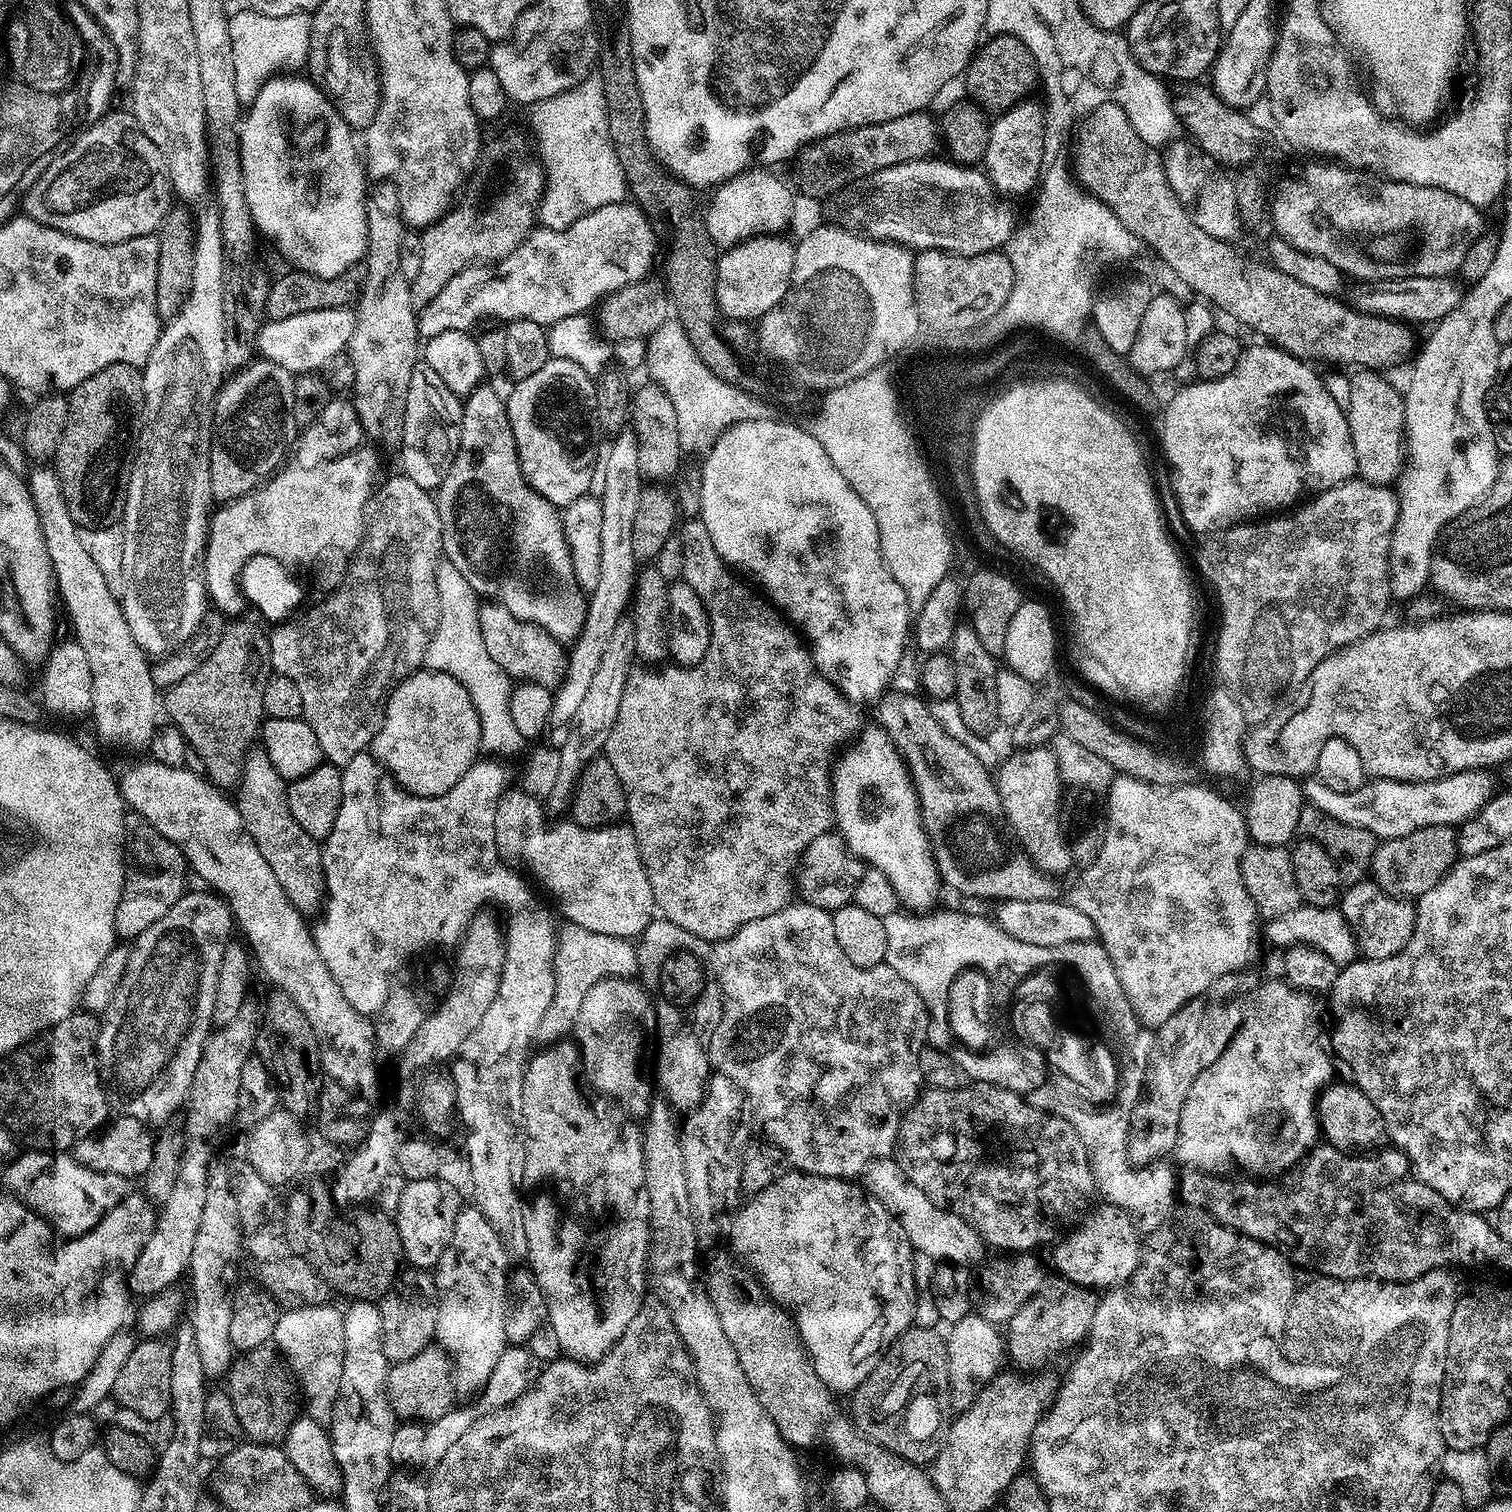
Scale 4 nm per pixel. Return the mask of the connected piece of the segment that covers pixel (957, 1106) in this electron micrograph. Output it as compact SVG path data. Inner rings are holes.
M972 1082L968 1087L958 1090L928 1088L921 1091L916 1103L904 1113L904 1119L900 1122L898 1163L900 1169L906 1174L906 1178L910 1178L910 1182L914 1182L914 1186L918 1186L918 1190L922 1190L926 1198L930 1198L930 1202L934 1202L942 1210L953 1212L958 1218L965 1220L979 1234L989 1249L1001 1248L1004 1252L1012 1252L1011 1254L1028 1254L1036 1250L1032 1248L1038 1247L1039 1244L1051 1245L1057 1237L1080 1223L1085 1213L1093 1207L1092 1199L1097 1199L1098 1196L1088 1145L1085 1144L1071 1119L1067 1116L1058 1116L1046 1109L1039 1109L1038 1106L1032 1105L1008 1088L1001 1088L998 1084Z

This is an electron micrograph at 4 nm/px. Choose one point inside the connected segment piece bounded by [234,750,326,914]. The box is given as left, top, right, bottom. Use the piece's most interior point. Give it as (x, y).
(294, 856)

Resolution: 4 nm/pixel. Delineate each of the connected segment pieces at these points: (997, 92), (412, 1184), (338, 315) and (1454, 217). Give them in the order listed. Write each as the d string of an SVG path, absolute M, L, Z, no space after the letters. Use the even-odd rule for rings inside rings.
M993 35L977 47L976 54L968 63L962 83L968 87L967 95L989 114L999 114L1020 103L1038 81L1038 69L1030 50L1018 38Z
M439 1179L407 1181L396 1200L394 1219L402 1242L402 1256L416 1270L435 1269L450 1242L454 1222L461 1209L461 1205L456 1204L455 1190L440 1183Z
M353 307L327 308L291 315L290 318L265 321L254 338L254 346L263 359L282 366L294 376L317 373L329 367L348 347L357 328L357 316Z
M1320 158L1313 160L1316 160L1313 164L1282 181L1276 193L1274 188L1270 196L1270 222L1272 218L1275 235L1292 249L1326 259L1345 277L1383 282L1452 276L1463 269L1466 250L1470 250L1470 246L1480 238L1480 233L1485 231L1481 209L1466 202L1466 198L1458 198L1458 194L1450 194L1434 186L1390 180L1375 171L1349 168L1339 162L1325 162ZM1460 224L1464 224L1463 230L1458 230Z

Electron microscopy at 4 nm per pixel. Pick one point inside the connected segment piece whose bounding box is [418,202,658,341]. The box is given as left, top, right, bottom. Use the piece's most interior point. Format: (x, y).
(551, 275)

